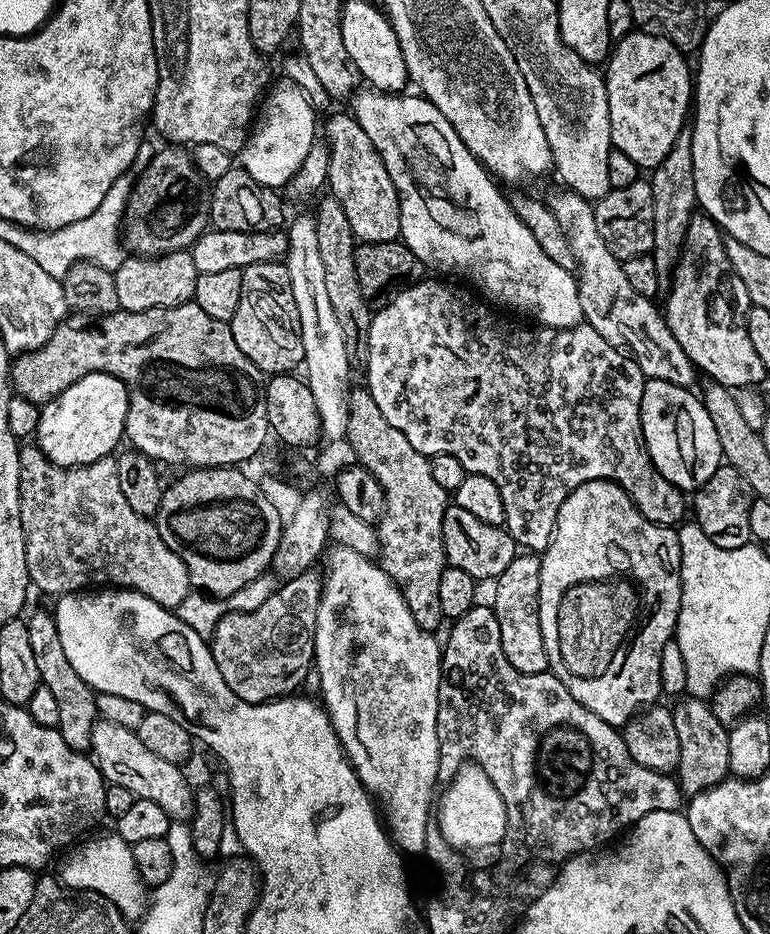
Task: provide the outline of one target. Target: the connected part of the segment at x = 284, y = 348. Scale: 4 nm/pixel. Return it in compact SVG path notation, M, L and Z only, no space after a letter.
M258 262L242 269L242 298L230 327L238 350L242 350L260 372L288 374L303 365L302 330L298 326L298 306L294 306L294 294L290 291L287 263Z

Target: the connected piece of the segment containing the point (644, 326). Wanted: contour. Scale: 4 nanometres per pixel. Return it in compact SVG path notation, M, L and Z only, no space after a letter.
M560 190L550 207L554 218L558 218L558 226L562 226L562 234L566 234L566 242L570 242L570 250L574 250L578 279L578 298L582 302L583 323L588 324L610 346L619 348L621 352L632 357L649 380L674 382L678 386L691 389L698 377L692 359L678 346L678 338L668 329L661 309L652 305L647 296L638 294L634 286L626 279L623 263L602 242L602 234L598 234L596 209L593 201L571 190Z

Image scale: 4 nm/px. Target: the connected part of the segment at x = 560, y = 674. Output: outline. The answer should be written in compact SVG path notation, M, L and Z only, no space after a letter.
M591 480L578 486L568 495L566 502L558 510L556 529L548 549L540 556L540 597L538 598L538 618L542 626L542 642L546 642L548 667L553 676L570 690L570 694L586 710L598 714L602 722L620 730L636 715L637 712L655 705L661 699L659 663L662 661L662 650L668 640L673 639L676 630L676 619L680 613L680 543L676 537L677 529L672 526L650 522L638 510L636 503L626 494L622 486L613 480Z

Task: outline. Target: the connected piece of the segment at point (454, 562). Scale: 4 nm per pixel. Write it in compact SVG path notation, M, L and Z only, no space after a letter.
M454 502L449 503L448 509L442 514L442 546L447 567L466 570L466 574L478 582L495 581L518 555L517 542L507 527L481 522L476 515L462 510L462 506Z

